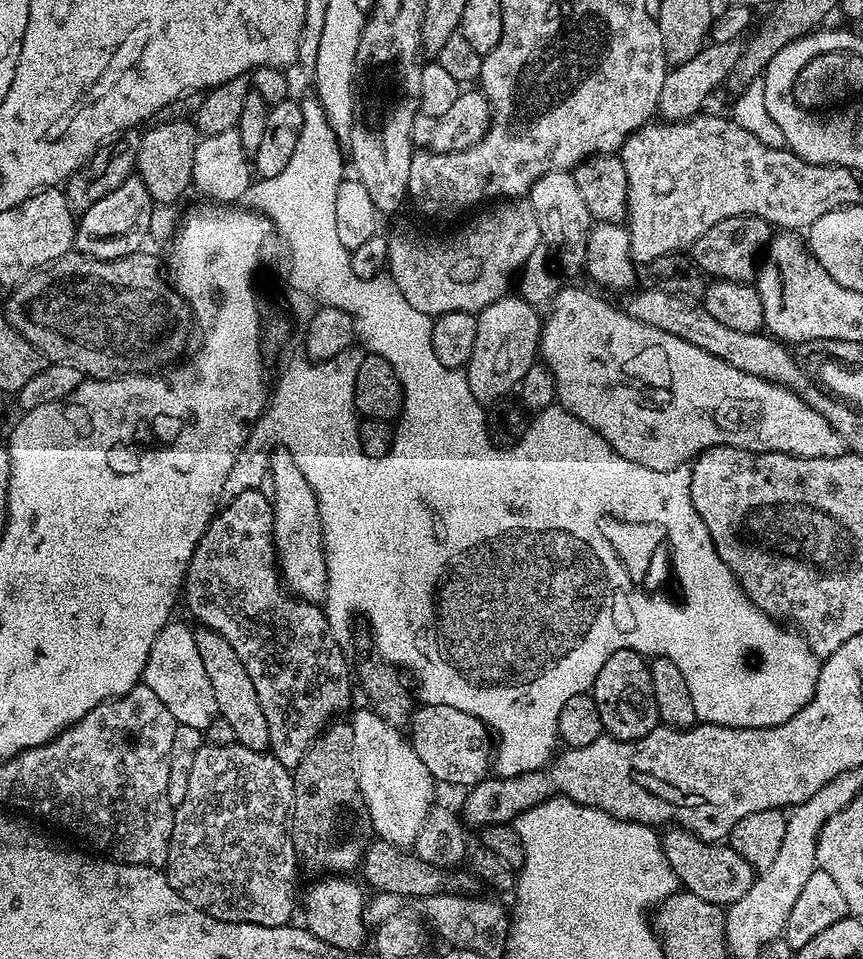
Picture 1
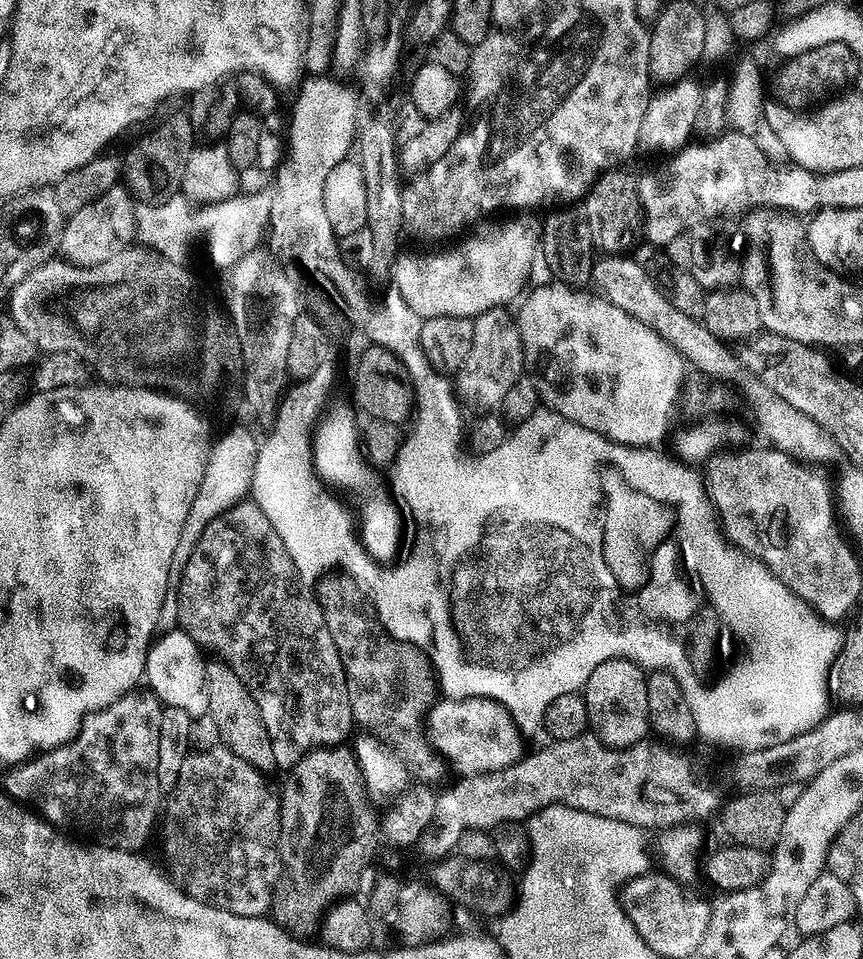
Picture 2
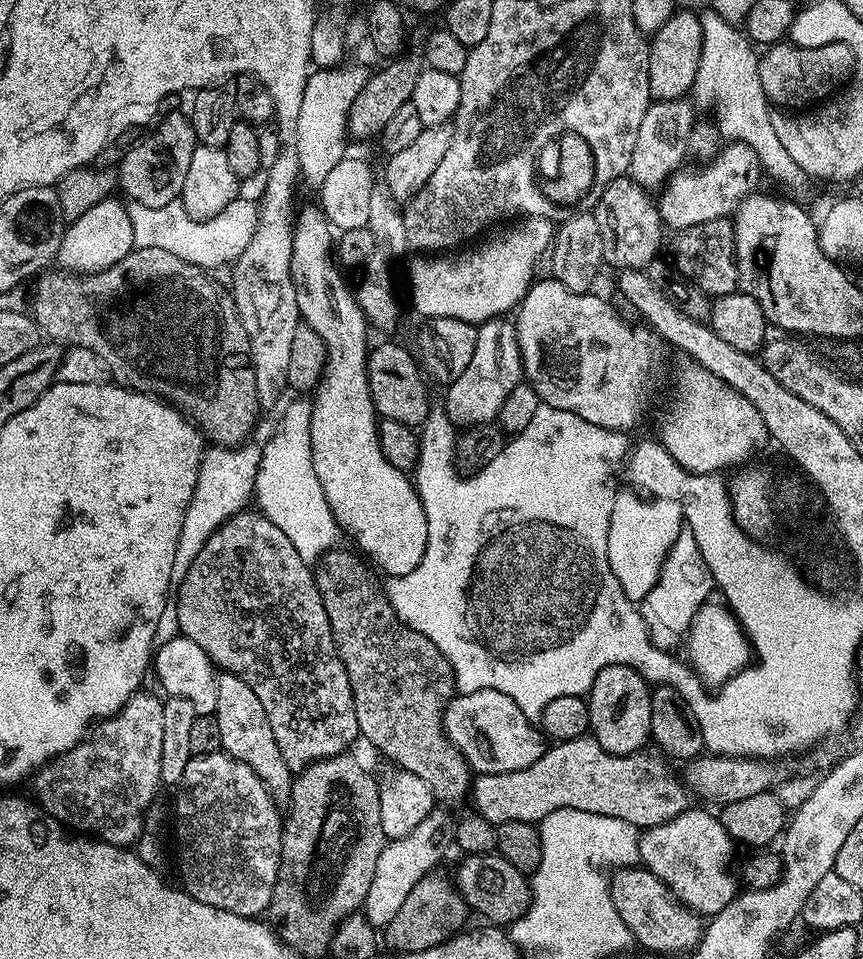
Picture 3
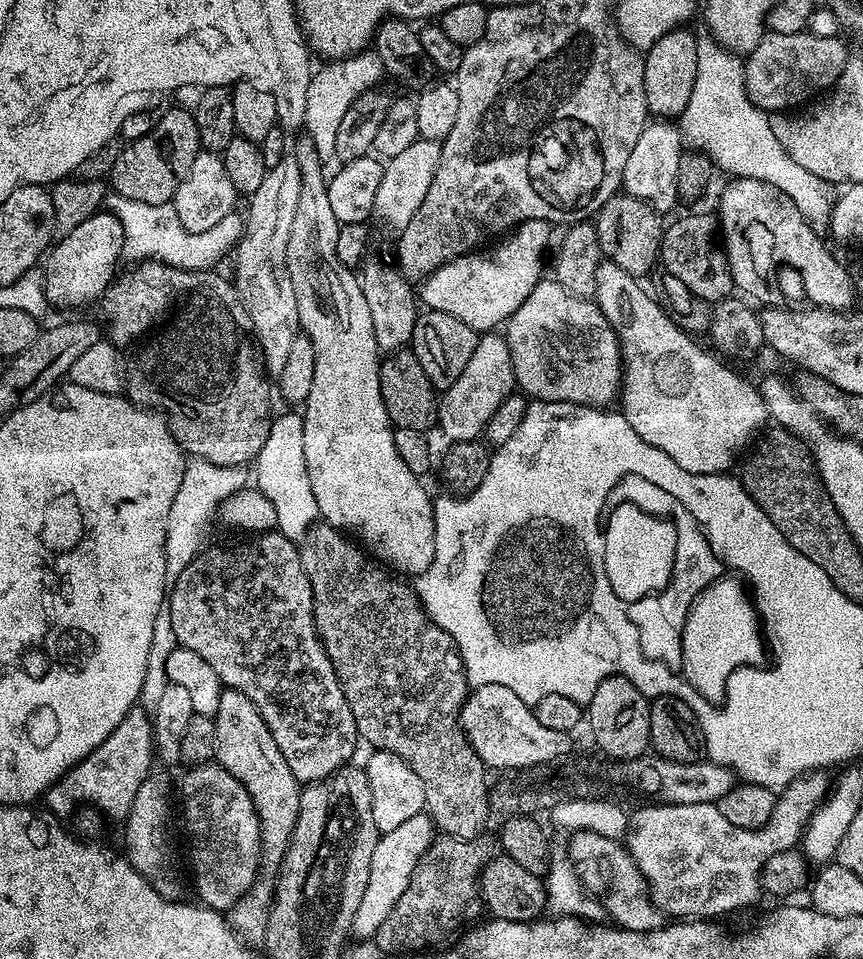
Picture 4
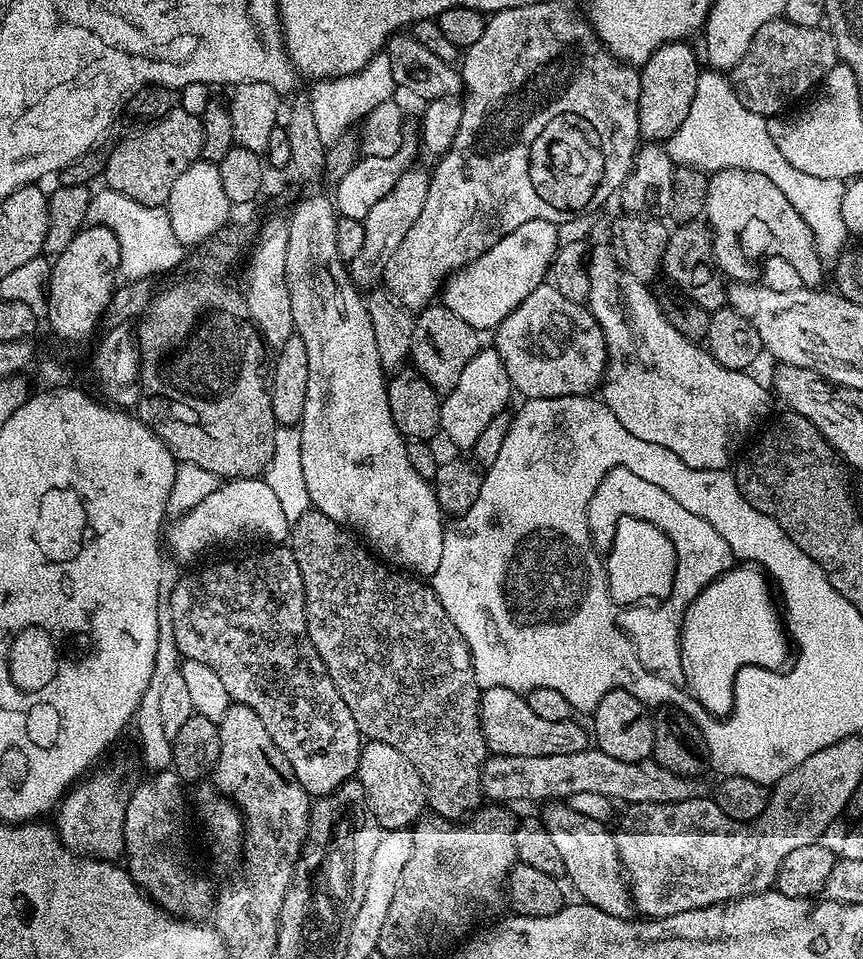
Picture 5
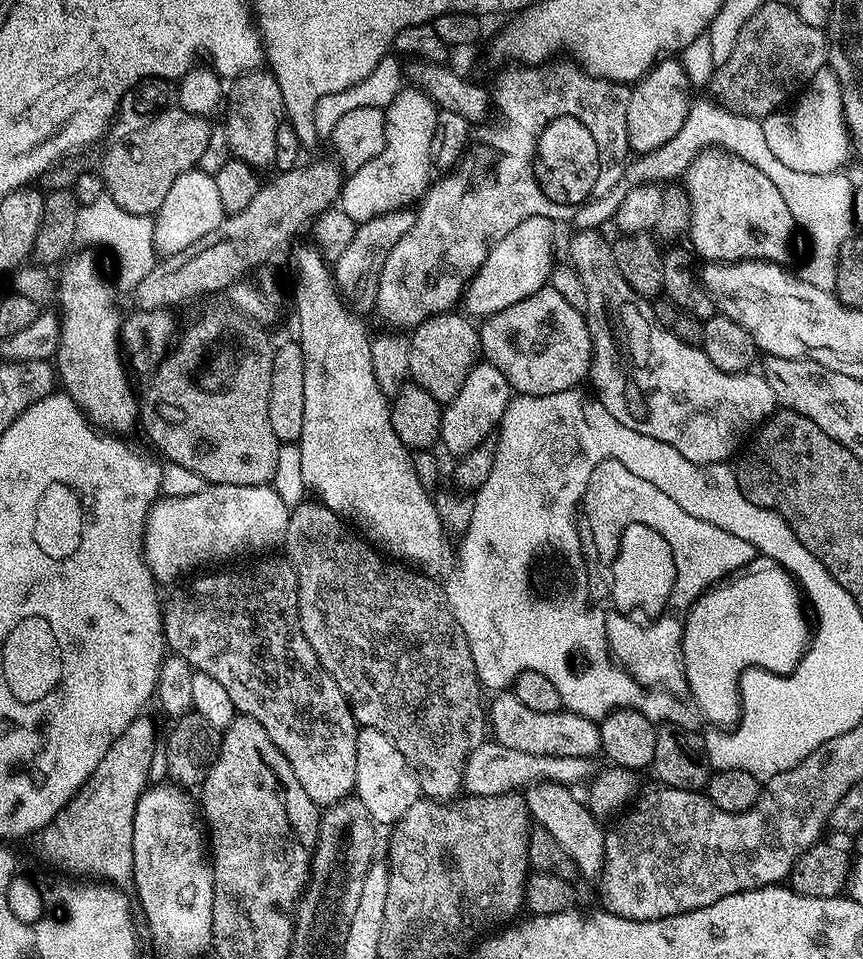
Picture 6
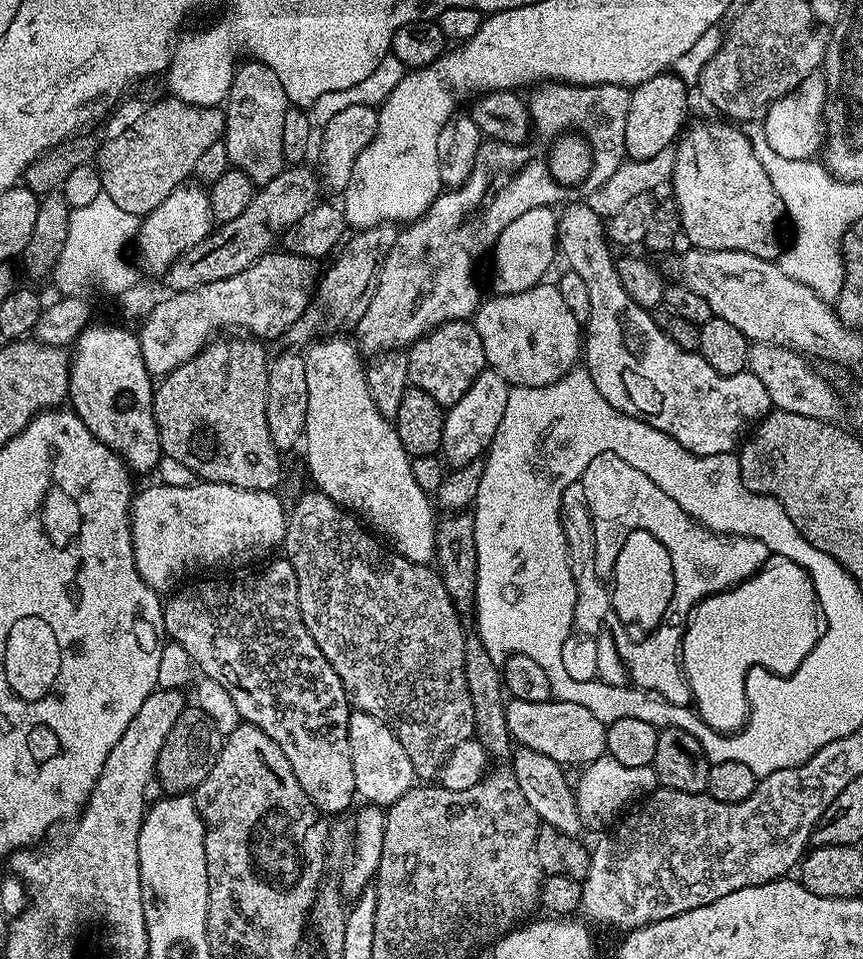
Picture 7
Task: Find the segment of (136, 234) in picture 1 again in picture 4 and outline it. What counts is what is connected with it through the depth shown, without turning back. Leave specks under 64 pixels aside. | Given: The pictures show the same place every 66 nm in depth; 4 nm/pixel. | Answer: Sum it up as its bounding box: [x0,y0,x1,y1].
[42,210,124,309]

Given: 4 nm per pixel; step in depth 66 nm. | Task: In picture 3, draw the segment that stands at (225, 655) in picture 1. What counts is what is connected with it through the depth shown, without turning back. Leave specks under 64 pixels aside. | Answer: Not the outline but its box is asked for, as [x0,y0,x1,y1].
[214,670,294,802]

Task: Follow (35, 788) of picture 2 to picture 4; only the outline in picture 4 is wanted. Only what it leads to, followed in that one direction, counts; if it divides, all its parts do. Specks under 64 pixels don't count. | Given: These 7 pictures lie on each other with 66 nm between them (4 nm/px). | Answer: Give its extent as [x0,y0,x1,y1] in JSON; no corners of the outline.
[46,708,156,822]

